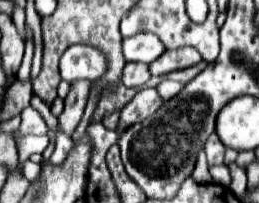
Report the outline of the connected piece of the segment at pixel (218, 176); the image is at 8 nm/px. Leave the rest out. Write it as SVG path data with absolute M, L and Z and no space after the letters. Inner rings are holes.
M221 164L221 166L211 166L209 172L211 172L211 176L213 176L213 182L223 184L223 186L229 186L229 184L231 184L231 174L229 174L229 168L227 168L225 164Z

